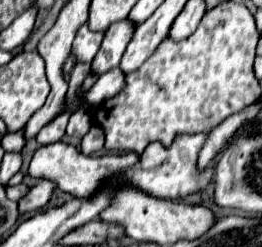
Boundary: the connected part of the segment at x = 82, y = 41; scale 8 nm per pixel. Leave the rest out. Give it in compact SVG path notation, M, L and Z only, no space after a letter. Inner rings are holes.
M81 25L75 33L75 41L73 41L73 53L79 61L87 61L93 59L99 51L99 45L103 41L103 33L95 33L85 25Z

